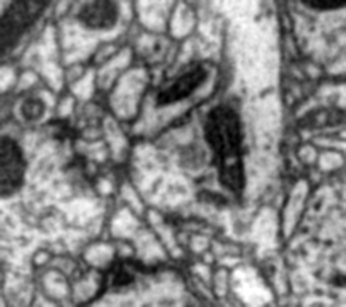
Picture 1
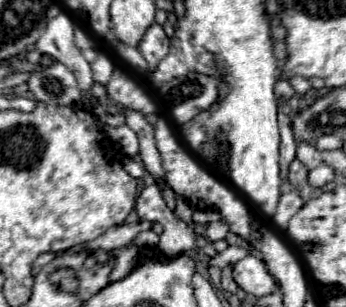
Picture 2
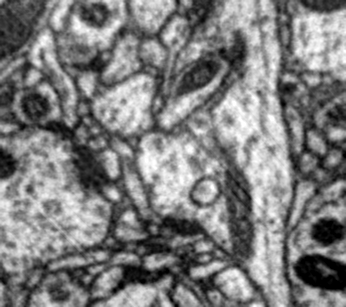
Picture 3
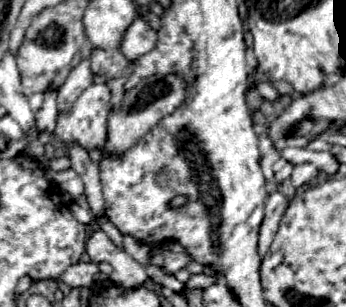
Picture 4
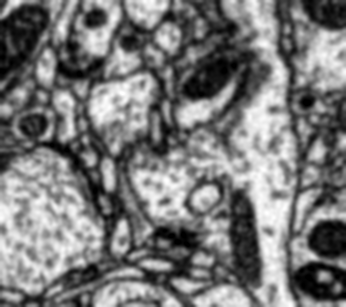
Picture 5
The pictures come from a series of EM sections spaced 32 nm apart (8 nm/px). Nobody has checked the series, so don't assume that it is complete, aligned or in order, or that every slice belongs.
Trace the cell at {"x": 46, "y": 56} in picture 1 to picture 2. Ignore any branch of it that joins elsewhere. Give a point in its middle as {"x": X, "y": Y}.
{"x": 58, "y": 44}

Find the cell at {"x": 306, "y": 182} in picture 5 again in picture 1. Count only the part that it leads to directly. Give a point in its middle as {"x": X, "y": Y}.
{"x": 308, "y": 153}

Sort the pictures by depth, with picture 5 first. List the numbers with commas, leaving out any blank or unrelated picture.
5, 3, 2, 4, 1

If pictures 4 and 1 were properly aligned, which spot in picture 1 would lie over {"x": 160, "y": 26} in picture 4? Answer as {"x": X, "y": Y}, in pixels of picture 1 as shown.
{"x": 197, "y": 8}

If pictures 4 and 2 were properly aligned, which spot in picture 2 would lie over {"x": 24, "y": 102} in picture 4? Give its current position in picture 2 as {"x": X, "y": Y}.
{"x": 78, "y": 55}

